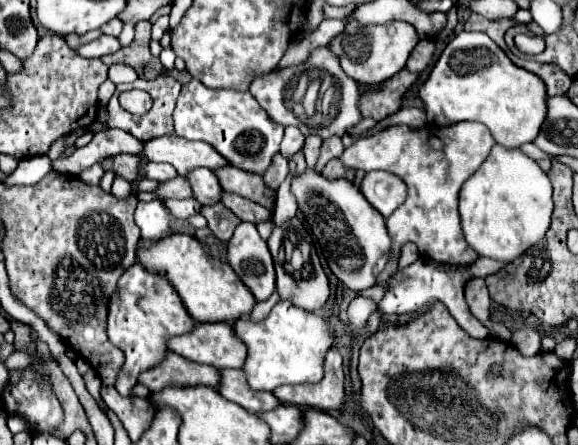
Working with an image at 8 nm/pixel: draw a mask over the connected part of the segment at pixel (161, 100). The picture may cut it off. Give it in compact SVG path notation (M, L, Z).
M159 76L155 80L135 80L133 84L117 84L117 90L113 94L113 98L109 100L109 104L119 104L119 94L125 90L147 90L153 98L155 104L155 112L173 112L175 108L175 98L179 96L181 84L173 78L173 76Z

